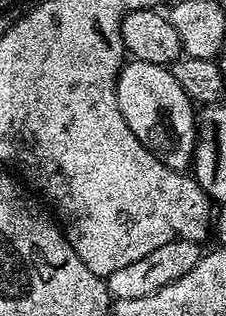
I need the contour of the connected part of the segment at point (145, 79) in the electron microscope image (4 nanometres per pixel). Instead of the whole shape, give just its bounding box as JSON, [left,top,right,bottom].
[117,58,197,171]

